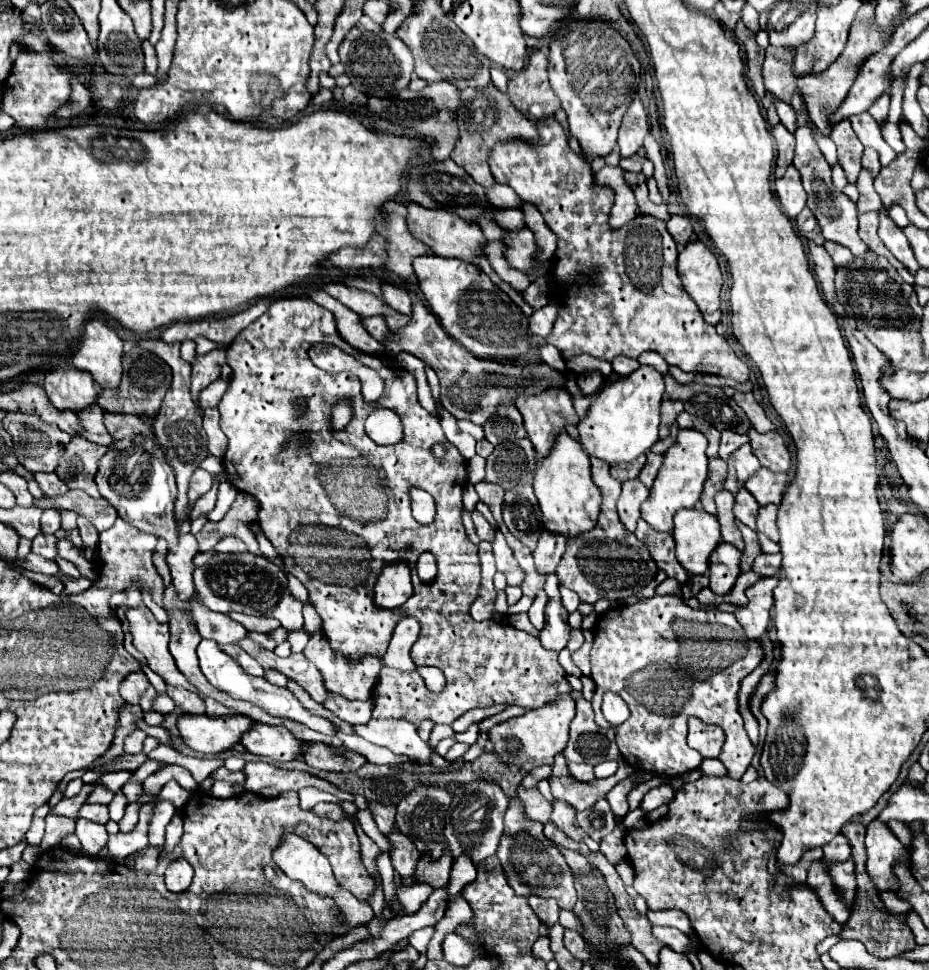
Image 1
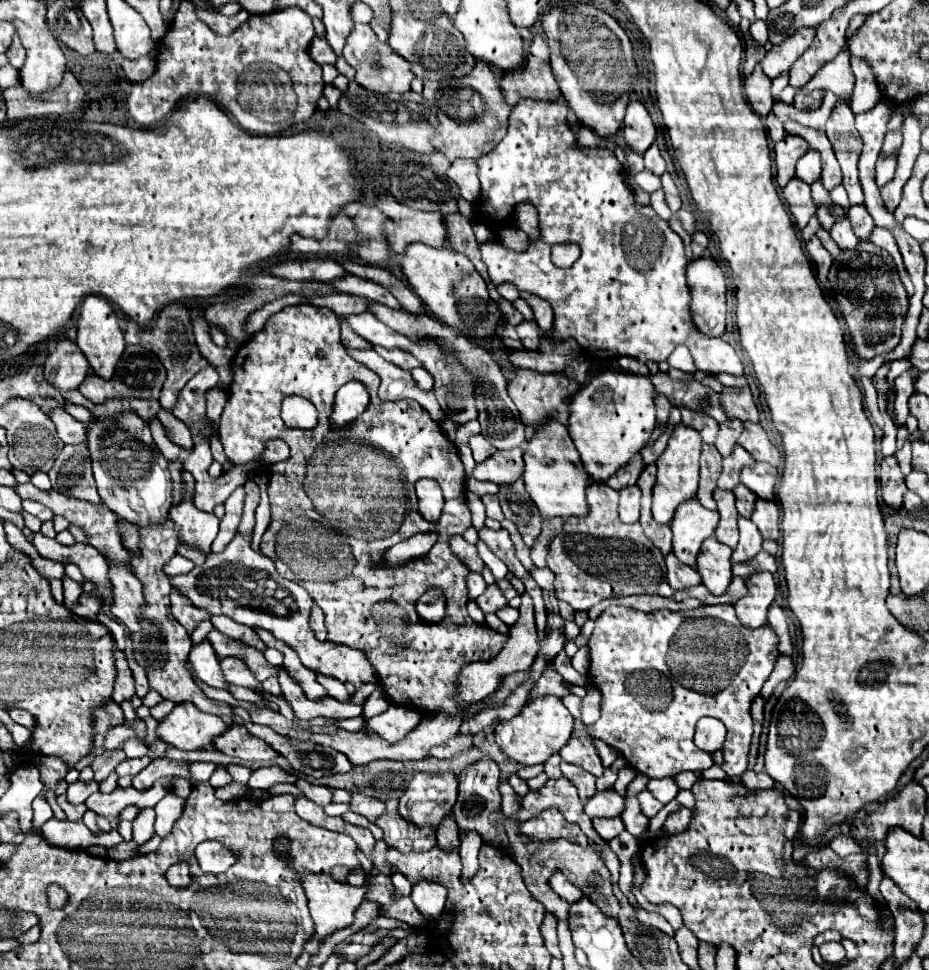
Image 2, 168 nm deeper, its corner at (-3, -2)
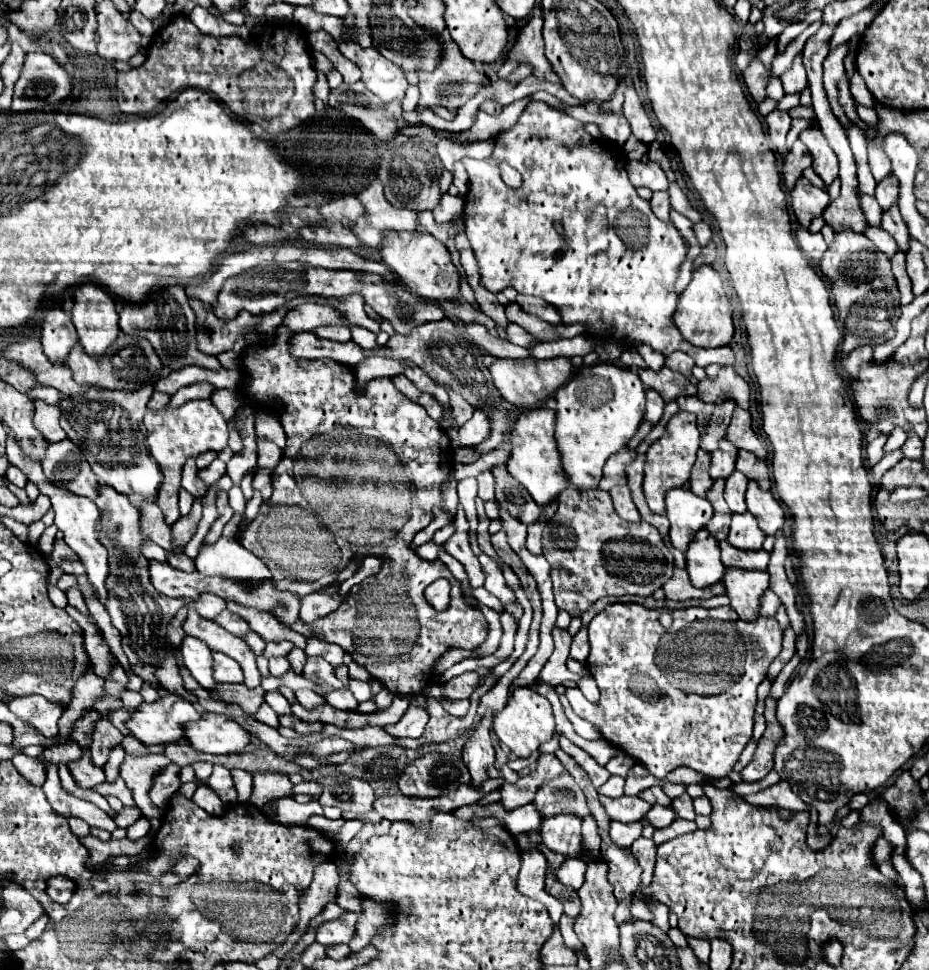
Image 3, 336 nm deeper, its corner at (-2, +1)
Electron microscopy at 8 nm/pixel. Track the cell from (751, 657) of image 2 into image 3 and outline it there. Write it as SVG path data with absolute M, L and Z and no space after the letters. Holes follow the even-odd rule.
M616 603L608 605L602 613L598 613L590 625L590 655L588 655L588 671L596 679L600 687L600 701L598 705L592 705L582 692L577 688L567 689L565 695L576 715L590 721L606 741L614 743L622 751L626 751L632 759L642 763L654 777L664 779L672 769L676 767L692 767L700 771L708 779L720 779L726 777L734 763L738 761L740 753L744 751L746 743L752 737L754 727L754 707L756 707L756 689L766 679L770 663L778 657L782 651L782 629L776 619L772 617L758 617L754 621L720 621L714 619L714 611L710 609L692 609L702 619L694 619L684 613L682 623L678 623L678 611L670 611L672 623L664 627L660 623L660 611L658 609L646 609L636 603ZM706 621L716 621L716 635L718 649L722 649L722 657L730 653L734 661L738 663L738 677L726 685L726 677L722 677L722 693L702 693L702 675L700 671L692 671L684 681L666 681L666 673L658 669L658 649L662 649L662 637L670 637L670 633L682 633L682 627L678 625L706 625ZM634 673L646 673L650 681L630 681Z

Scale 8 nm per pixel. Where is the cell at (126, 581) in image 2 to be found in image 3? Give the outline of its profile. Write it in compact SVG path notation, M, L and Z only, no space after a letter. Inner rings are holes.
M2 423L2 425L4 425L6 435L8 435L8 437L6 437L6 455L8 455L8 461L10 461L12 465L16 465L18 469L22 469L22 471L28 475L28 479L40 489L40 493L48 495L48 499L50 499L50 503L52 503L52 509L54 509L54 513L56 513L56 519L54 519L56 527L64 533L64 541L80 555L80 559L82 559L82 563L84 563L84 567L86 567L86 575L88 575L90 583L96 587L96 593L98 593L100 601L104 603L104 601L106 601L106 595L108 595L108 593L106 593L106 577L108 577L108 555L106 555L106 553L108 553L108 551L106 551L106 547L102 547L102 545L98 543L98 539L96 539L96 527L98 527L98 521L100 521L98 507L94 505L92 499L78 497L78 495L74 495L74 493L70 493L70 491L66 491L66 489L60 489L60 487L52 485L52 483L46 479L40 461L34 461L32 457L26 457L26 455L22 453L22 449L18 447L16 437L10 433L8 425L6 425L6 423Z

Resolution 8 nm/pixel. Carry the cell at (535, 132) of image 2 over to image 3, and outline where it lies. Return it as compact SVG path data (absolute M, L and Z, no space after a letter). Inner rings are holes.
M530 101L518 123L498 135L492 157L484 161L470 157L462 159L470 181L464 203L464 223L466 237L478 261L480 285L492 293L514 287L522 295L542 297L558 307L562 323L580 321L588 325L590 333L604 333L604 339L616 345L634 347L644 343L664 355L684 351L698 367L708 367L712 363L734 365L734 351L730 347L698 349L680 335L672 321L678 303L674 283L686 255L678 229L672 223L660 221L652 213L650 203L638 197L634 185L628 181L628 161L622 151L598 143L594 149L592 141L582 143L578 133L584 133L584 125L580 121L542 101ZM500 161L506 161L520 171L522 185L518 189L504 185L500 179ZM552 221L562 221L562 235L558 235Z

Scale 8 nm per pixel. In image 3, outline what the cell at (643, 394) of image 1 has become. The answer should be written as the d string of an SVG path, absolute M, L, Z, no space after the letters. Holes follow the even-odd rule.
M596 363L596 365L582 365L576 375L556 391L556 443L562 457L562 469L570 481L570 485L578 489L594 489L602 479L602 467L610 455L626 447L628 439L636 433L640 421L644 419L646 409L646 391L640 377L630 371L616 367L612 363Z

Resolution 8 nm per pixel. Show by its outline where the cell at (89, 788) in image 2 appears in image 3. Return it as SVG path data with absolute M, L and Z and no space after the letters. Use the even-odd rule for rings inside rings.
M84 747L82 757L78 761L70 761L68 767L70 767L70 773L74 775L76 783L82 789L92 789L94 785L98 785L98 783L102 783L106 779L104 777L104 769L92 765L92 757L90 757L90 749L88 747Z

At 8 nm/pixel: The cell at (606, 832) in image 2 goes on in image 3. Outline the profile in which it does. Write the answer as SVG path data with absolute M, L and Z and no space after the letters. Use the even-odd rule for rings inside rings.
M612 821L610 825L610 837L620 847L630 847L636 839L642 837L642 823L622 823Z

